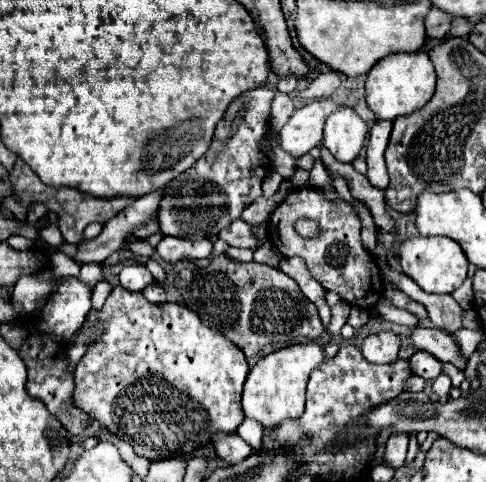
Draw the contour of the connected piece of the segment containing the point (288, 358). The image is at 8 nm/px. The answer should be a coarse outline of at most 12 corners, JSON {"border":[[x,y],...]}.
{"border":[[319,344],[261,358],[243,388],[243,414],[265,430],[297,420],[323,364]]}

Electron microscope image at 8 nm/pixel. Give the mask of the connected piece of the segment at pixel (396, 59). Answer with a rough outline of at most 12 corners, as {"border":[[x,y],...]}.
{"border":[[427,52],[391,54],[365,82],[369,108],[395,120],[435,92]]}

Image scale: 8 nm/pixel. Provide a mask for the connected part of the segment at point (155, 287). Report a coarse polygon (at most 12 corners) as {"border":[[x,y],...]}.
{"border":[[153,282],[143,290],[147,300],[165,302],[165,288]]}

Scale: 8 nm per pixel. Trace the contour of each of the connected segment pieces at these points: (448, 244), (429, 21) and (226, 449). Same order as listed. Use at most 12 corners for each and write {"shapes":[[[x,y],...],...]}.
{"shapes":[[[445,236],[399,242],[403,274],[425,292],[451,294],[467,258]],[[431,8],[425,16],[429,38],[443,40],[449,34],[451,16]],[[215,434],[217,456],[239,464],[253,448],[239,434]]]}

